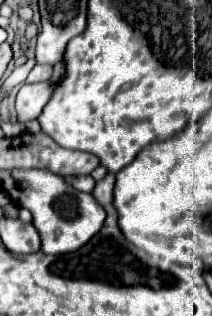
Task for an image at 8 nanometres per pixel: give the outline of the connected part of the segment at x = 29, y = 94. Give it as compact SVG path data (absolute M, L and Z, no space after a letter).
M25 83L17 93L17 119L19 123L27 123L39 117L41 109L52 96L55 85L41 83Z

